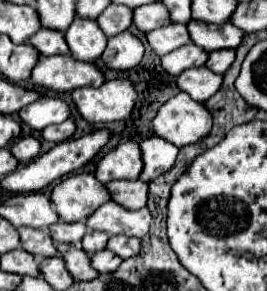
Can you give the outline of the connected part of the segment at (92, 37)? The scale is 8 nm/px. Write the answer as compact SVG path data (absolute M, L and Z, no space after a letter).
M74 19L66 29L66 43L70 47L70 55L78 61L96 61L104 49L108 37L102 33L96 19Z

